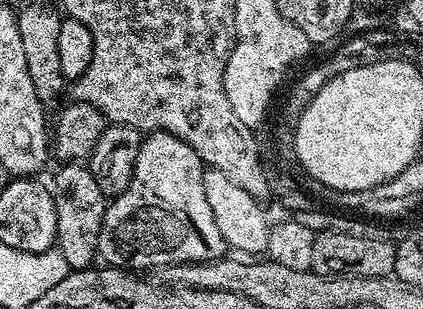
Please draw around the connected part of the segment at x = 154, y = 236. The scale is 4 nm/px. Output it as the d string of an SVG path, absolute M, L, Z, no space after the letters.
M155 131L147 134L140 145L140 153L136 157L136 165L132 169L132 179L128 181L128 187L124 193L113 196L109 200L104 217L104 225L100 229L100 241L98 242L98 255L103 264L120 267L123 269L142 269L138 267L159 267L165 269L174 266L175 263L206 263L209 259L220 259L227 254L228 248L220 228L216 225L216 217L212 217L212 205L208 205L208 193L204 193L204 164L202 159L179 135L170 135L166 131Z

